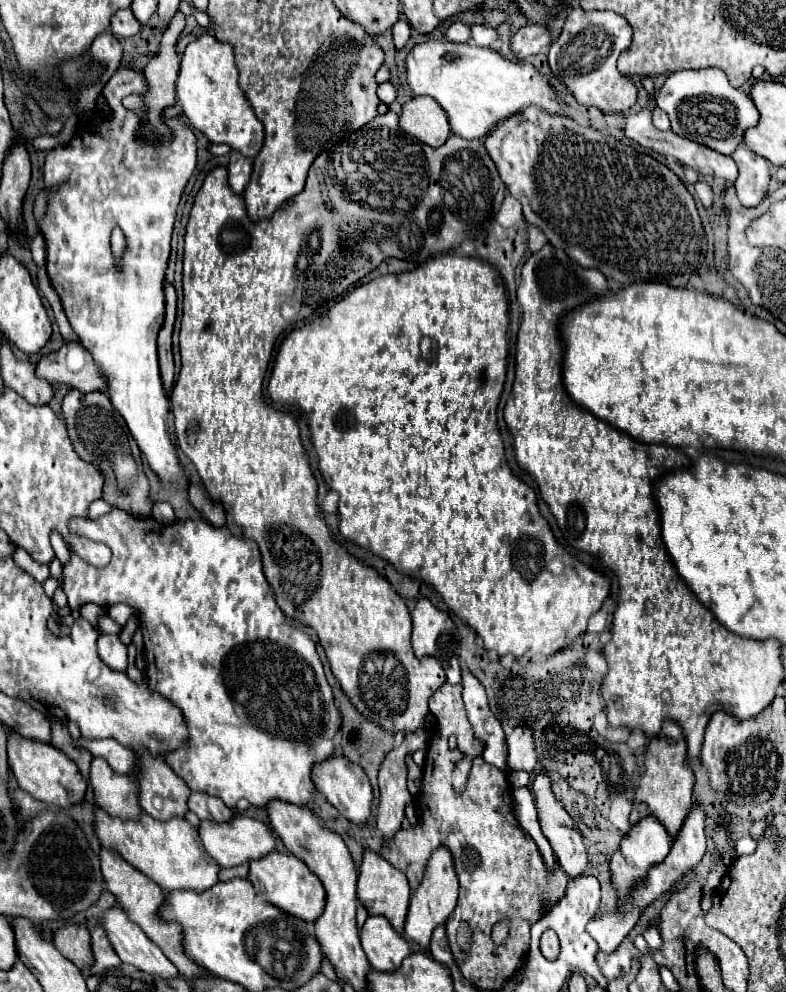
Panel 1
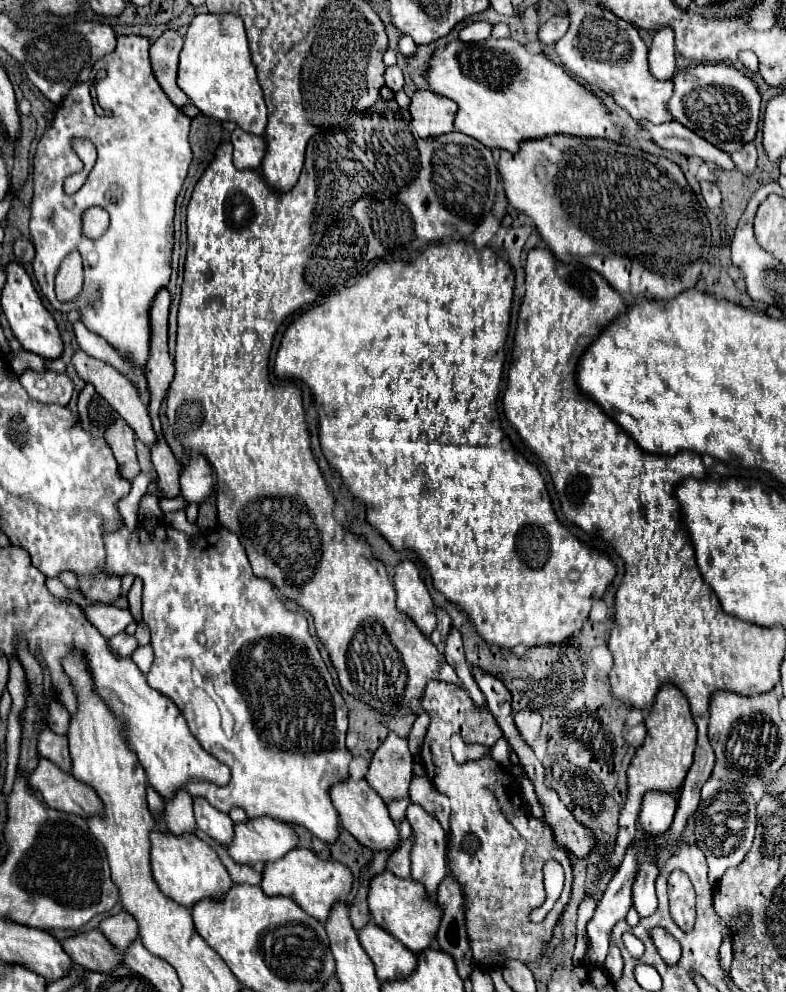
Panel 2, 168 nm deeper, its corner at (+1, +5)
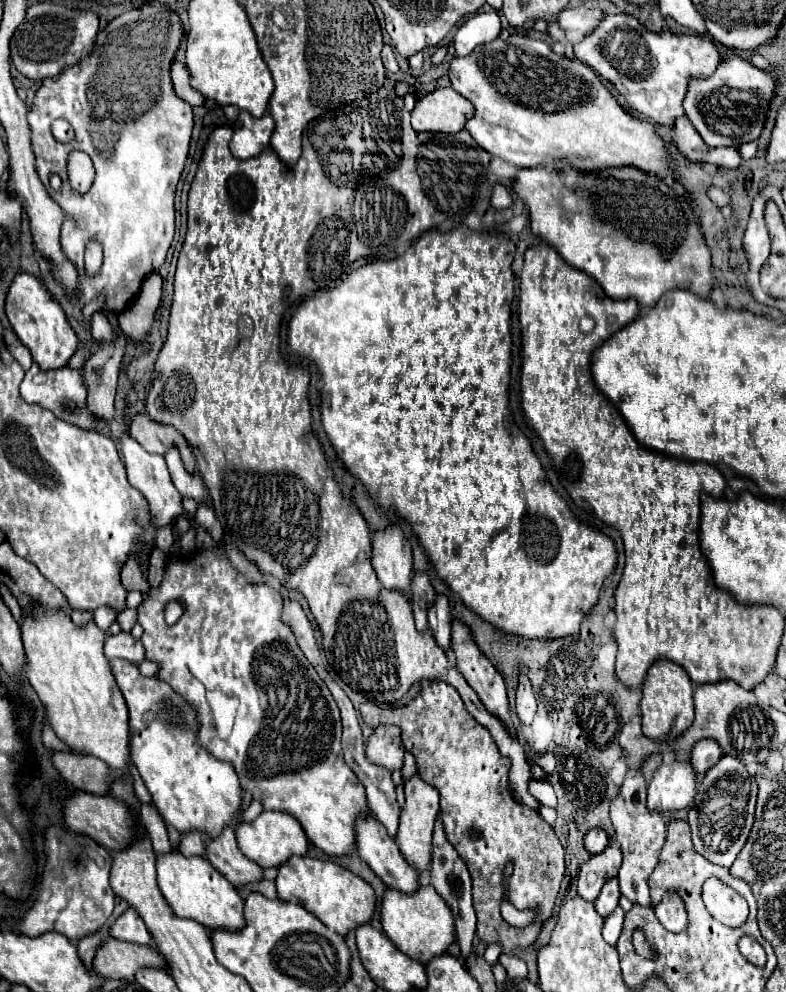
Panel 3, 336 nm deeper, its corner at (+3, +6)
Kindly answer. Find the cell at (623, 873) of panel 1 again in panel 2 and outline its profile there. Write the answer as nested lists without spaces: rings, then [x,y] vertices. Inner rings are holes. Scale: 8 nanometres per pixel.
[[[649,791],[643,797],[641,813],[637,825],[645,835],[663,835],[675,817],[677,795],[675,793],[655,793]]]

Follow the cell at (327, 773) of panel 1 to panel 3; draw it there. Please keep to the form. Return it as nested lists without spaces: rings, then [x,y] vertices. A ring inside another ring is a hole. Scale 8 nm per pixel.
[[[367,816],[365,820],[357,822],[357,852],[387,888],[401,890],[403,894],[411,894],[413,890],[419,888],[419,872],[403,858],[395,840],[387,834],[385,828],[381,828],[375,816]]]

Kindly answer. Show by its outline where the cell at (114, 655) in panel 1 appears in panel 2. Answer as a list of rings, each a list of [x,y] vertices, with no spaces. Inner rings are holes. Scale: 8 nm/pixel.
[[[123,631],[123,633],[117,633],[117,635],[113,635],[113,637],[109,639],[109,647],[113,649],[115,655],[119,655],[119,657],[129,657],[129,655],[137,649],[137,641],[135,641],[135,637],[131,637],[131,635],[127,635],[127,633]]]

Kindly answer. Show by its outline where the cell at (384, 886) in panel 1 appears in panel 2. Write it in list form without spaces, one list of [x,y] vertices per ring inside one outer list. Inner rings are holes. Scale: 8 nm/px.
[[[385,869],[383,873],[379,873],[371,879],[367,903],[369,903],[371,919],[379,927],[389,931],[395,939],[399,939],[413,953],[427,949],[429,943],[433,941],[437,927],[439,927],[441,911],[433,901],[427,901],[427,893],[421,883],[417,883],[413,879],[399,879],[391,871]]]

